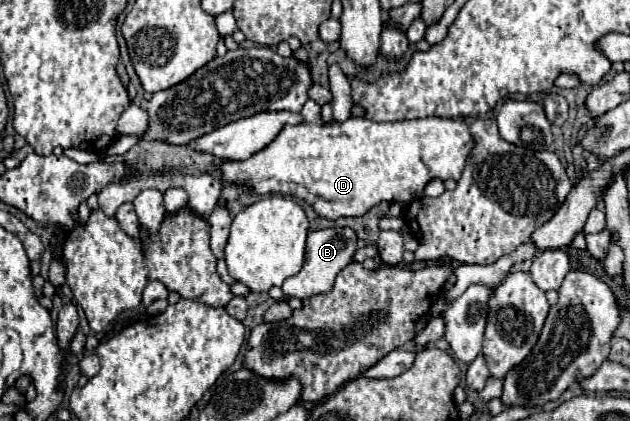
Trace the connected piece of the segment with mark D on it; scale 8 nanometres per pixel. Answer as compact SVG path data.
M307 101L301 109L301 125L285 125L275 141L263 151L255 153L247 161L225 161L223 177L229 183L245 183L253 187L255 193L283 193L295 195L313 205L313 209L327 219L339 217L359 217L365 215L371 207L387 201L409 203L423 197L423 189L433 179L459 179L465 167L465 159L475 147L469 123L465 119L449 117L423 117L413 121L393 121L393 123L375 123L365 117L349 117L345 123L325 125L319 117L319 105Z

